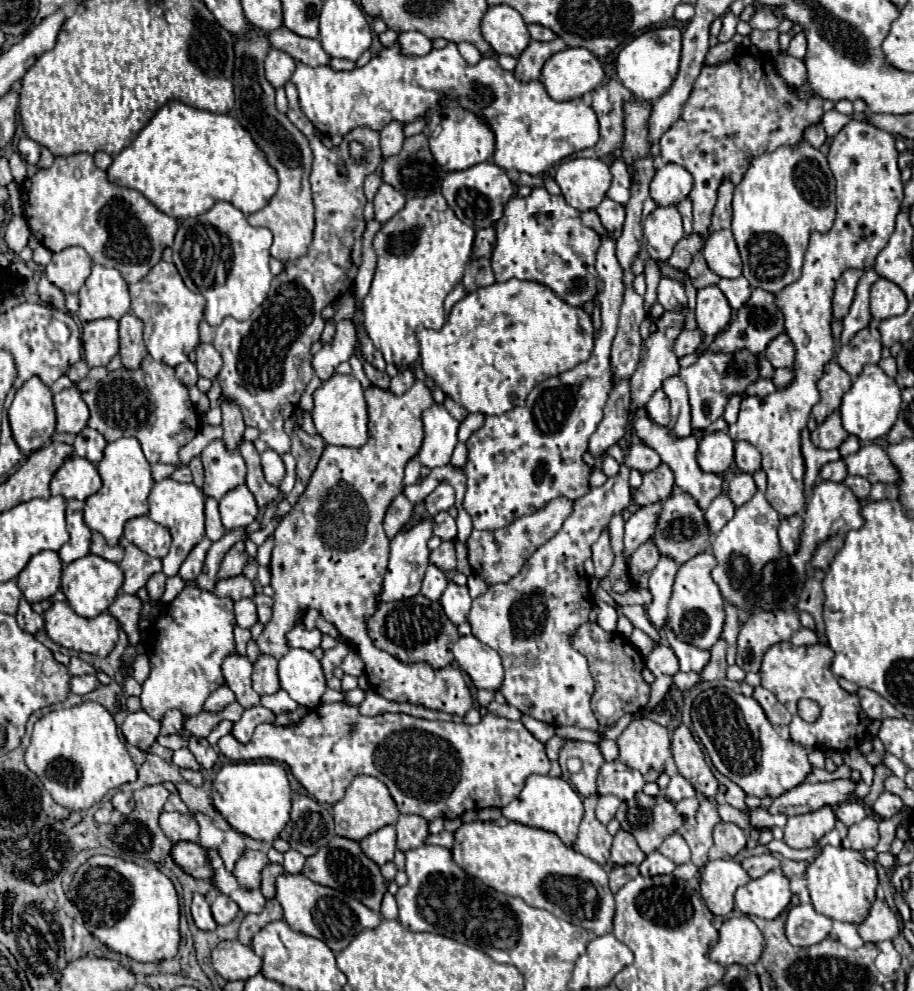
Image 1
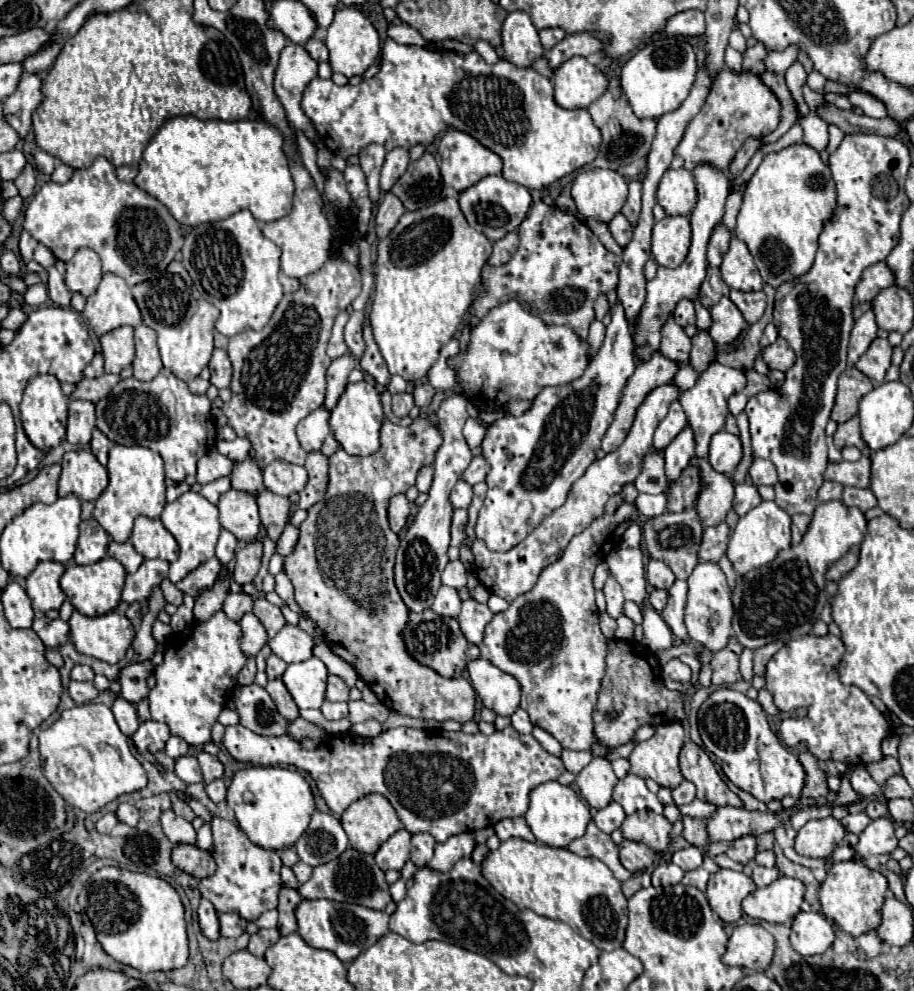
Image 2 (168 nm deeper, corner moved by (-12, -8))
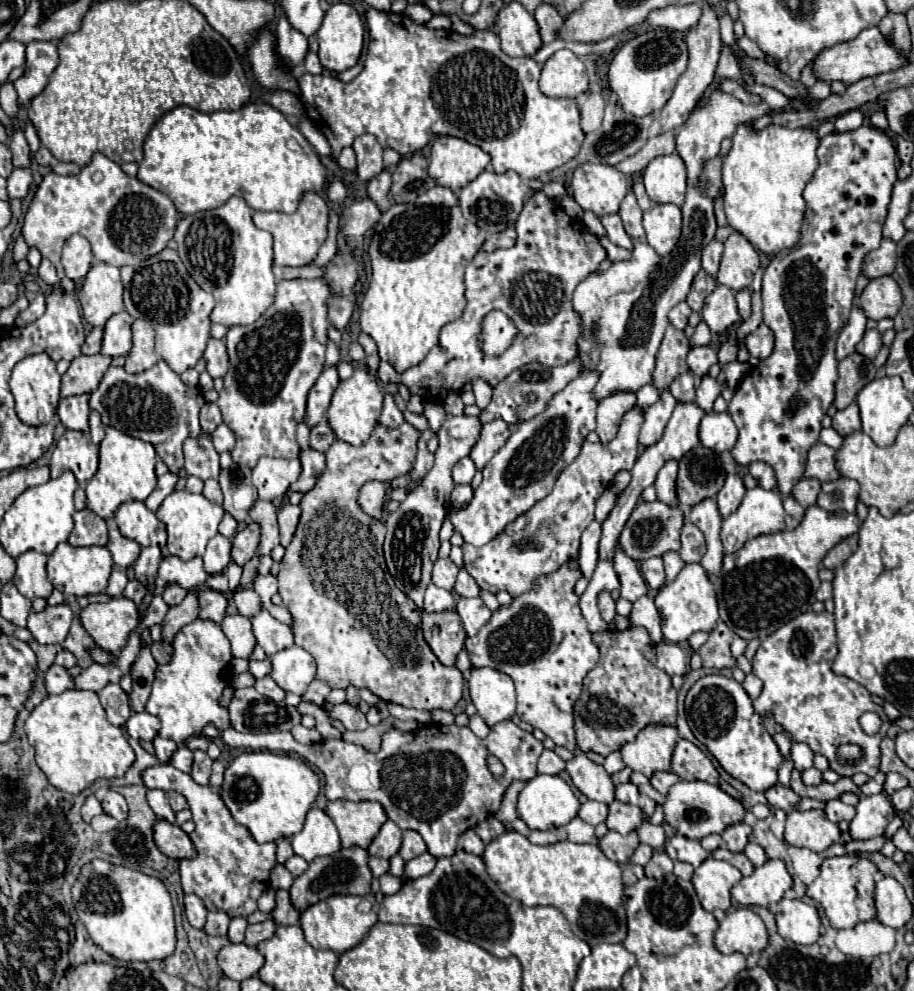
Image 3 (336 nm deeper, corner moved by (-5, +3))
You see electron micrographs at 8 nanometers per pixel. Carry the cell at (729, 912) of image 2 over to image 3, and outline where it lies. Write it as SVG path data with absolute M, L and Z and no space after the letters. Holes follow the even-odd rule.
M707 857L693 875L693 885L699 895L701 905L707 911L729 909L731 907L731 887L741 879L741 871L727 861L717 861Z

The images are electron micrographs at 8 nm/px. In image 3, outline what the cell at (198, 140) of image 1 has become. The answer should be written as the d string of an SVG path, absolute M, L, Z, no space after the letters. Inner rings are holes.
M247 103L239 111L215 111L211 115L195 111L187 105L175 107L153 125L145 139L143 151L145 157L139 163L137 179L167 193L177 211L183 215L215 209L233 195L241 195L249 207L257 211L293 213L303 191L319 191L327 181L317 153L311 149L301 131L291 125L281 111L267 103Z

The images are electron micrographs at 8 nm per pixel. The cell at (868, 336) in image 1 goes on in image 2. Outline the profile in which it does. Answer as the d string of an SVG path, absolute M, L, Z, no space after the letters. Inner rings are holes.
M876 338L870 344L868 352L860 356L856 368L860 368L860 372L864 372L874 384L882 384L886 370L890 368L890 358L892 358L892 346L888 344L888 340Z

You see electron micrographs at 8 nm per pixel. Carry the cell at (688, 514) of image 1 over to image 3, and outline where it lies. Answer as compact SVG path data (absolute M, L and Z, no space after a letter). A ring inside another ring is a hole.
M653 501L653 503L639 503L635 507L635 511L631 513L629 521L625 523L625 529L621 531L619 543L625 549L625 553L629 557L633 557L635 561L643 561L649 559L653 555L665 555L669 551L679 551L681 549L681 529L683 529L683 511L679 505L665 505L663 501Z

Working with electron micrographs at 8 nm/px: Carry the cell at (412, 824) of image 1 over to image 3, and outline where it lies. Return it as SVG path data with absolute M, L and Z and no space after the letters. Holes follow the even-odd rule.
M411 829L403 831L403 843L401 843L399 853L405 861L409 861L409 859L413 859L413 857L417 857L425 851L427 851L427 845L425 845L423 837L417 831L411 831Z

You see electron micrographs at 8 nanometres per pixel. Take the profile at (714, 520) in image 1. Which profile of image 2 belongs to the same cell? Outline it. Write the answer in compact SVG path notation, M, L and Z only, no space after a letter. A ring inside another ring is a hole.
M718 524L716 528L706 528L702 534L702 544L698 548L698 562L718 562L728 546L728 528Z

